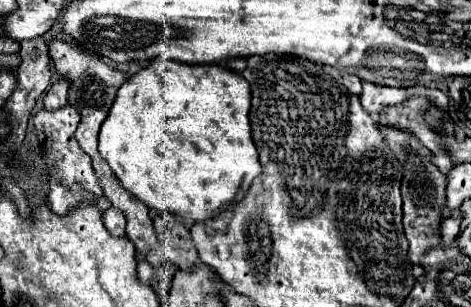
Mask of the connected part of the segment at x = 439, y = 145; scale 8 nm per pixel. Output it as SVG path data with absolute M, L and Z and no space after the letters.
M408 98L400 106L386 106L380 110L380 124L410 132L432 152L432 162L438 166L438 170L448 176L454 166L448 154L448 140L440 138L440 134L424 122L424 114L430 104L432 102L428 98Z

